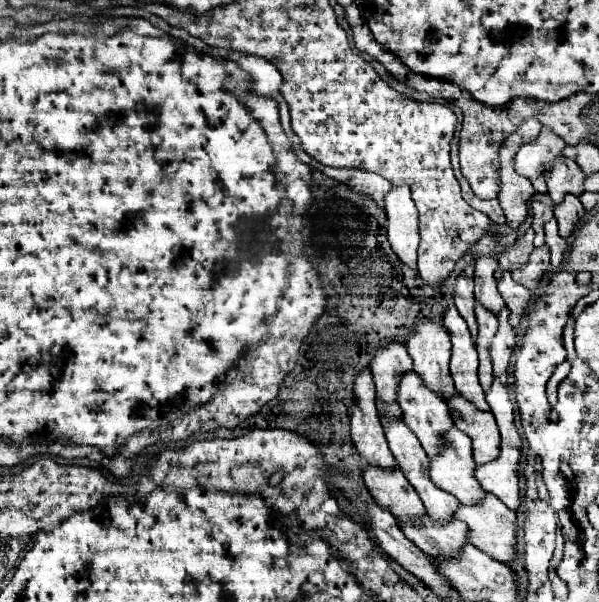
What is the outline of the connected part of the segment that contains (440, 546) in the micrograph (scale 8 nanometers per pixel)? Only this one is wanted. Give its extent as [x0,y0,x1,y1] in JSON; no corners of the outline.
[401,518,469,558]

